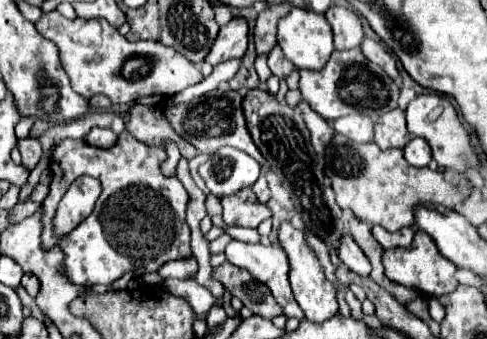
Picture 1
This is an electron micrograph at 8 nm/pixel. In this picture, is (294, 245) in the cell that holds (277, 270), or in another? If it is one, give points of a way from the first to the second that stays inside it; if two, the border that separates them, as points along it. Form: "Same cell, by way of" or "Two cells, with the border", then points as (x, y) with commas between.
Two cells, with the border (279, 244), (287, 253), (288, 265), (290, 266), (288, 273), (290, 285), (295, 300), (297, 300), (301, 310), (304, 312), (304, 319)

